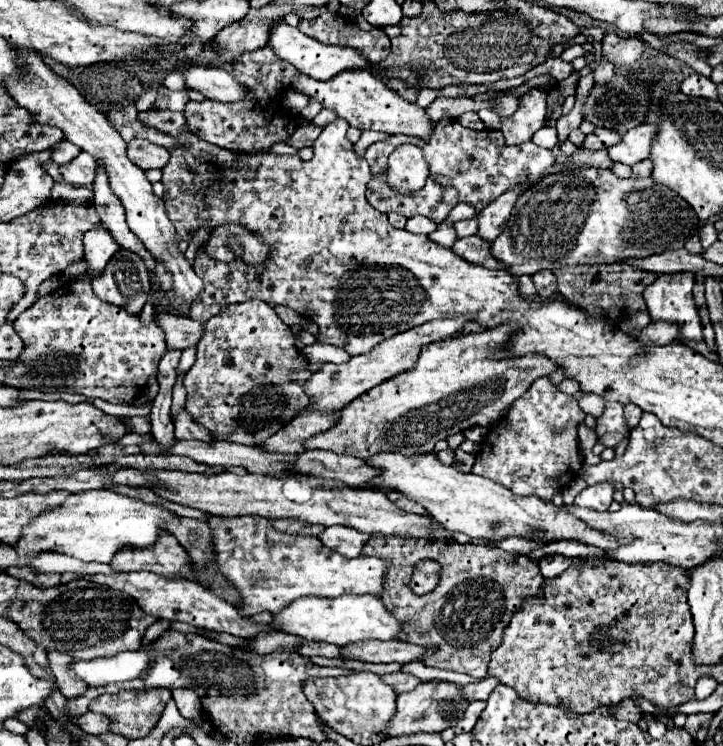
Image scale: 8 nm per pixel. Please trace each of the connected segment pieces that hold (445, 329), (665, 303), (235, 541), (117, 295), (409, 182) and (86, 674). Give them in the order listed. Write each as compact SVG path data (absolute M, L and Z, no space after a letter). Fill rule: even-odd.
M455 316L455 318L447 318L447 320L431 320L423 326L415 326L411 330L405 330L405 332L391 336L389 340L383 340L371 352L361 354L361 356L353 356L345 364L323 364L305 382L305 394L309 396L309 406L301 412L309 412L309 408L317 408L317 412L335 412L335 410L345 408L357 396L365 394L367 390L375 388L377 384L381 384L393 376L397 376L397 372L405 372L405 370L413 368L413 354L419 354L419 350L425 344L441 342L441 340L455 336L463 328L465 322L467 322L465 316Z
M691 272L661 274L643 292L651 320L675 322L681 328L679 340L703 340L697 306L691 294L693 284L695 276Z
M213 516L207 520L211 528L211 542L215 552L217 570L235 586L239 592L237 610L241 616L255 616L259 612L277 614L281 608L291 604L299 596L321 596L335 598L341 594L381 594L383 592L383 576L387 572L387 562L381 558L345 558L339 552L325 548L315 536L301 534L285 534L271 526L271 520L261 520L259 516L241 516L241 520L225 520Z
M119 250L109 260L105 272L93 278L91 284L101 300L119 304L133 316L141 314L151 292L149 272L143 260L129 250Z
M413 144L399 146L397 152L393 152L389 158L387 182L403 194L421 190L425 186L427 174L429 166L423 158L423 152Z
M145 650L119 652L113 658L95 658L87 662L73 662L75 674L91 686L105 686L111 682L125 682L141 676L149 668L149 654Z

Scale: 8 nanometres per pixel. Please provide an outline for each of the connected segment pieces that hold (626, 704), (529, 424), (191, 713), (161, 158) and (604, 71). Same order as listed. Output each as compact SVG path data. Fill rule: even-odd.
M621 700L621 704L611 706L611 712L617 720L629 720L629 722L641 720L641 710L639 710L639 706L633 704L633 700Z
M537 378L529 390L511 404L507 416L495 426L497 430L491 430L485 436L473 474L501 482L517 496L535 494L543 500L551 500L553 494L579 476L583 464L577 424L581 424L584 418L585 412L572 395L560 392L547 378Z
M179 688L173 690L173 700L177 702L179 714L183 718L197 718L201 714L201 702L197 700L197 692L189 688Z
M135 138L127 144L127 156L141 170L163 168L167 164L167 150L163 146L151 144L149 140L141 140L141 138Z
M603 55L600 64L594 70L594 81L597 83L608 82L615 74L615 66Z

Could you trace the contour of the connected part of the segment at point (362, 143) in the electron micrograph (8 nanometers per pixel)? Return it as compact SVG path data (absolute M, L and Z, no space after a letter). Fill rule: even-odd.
M361 132L361 138L353 144L353 148L357 150L357 156L363 158L365 150L367 150L371 144L375 144L375 142L379 142L379 140L385 140L385 138L387 138L387 136L381 134L381 132Z

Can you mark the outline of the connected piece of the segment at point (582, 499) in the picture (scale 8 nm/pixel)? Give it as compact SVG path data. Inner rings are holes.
M609 482L589 486L575 498L575 506L597 510L597 512L609 510L611 502L613 502L613 486Z

